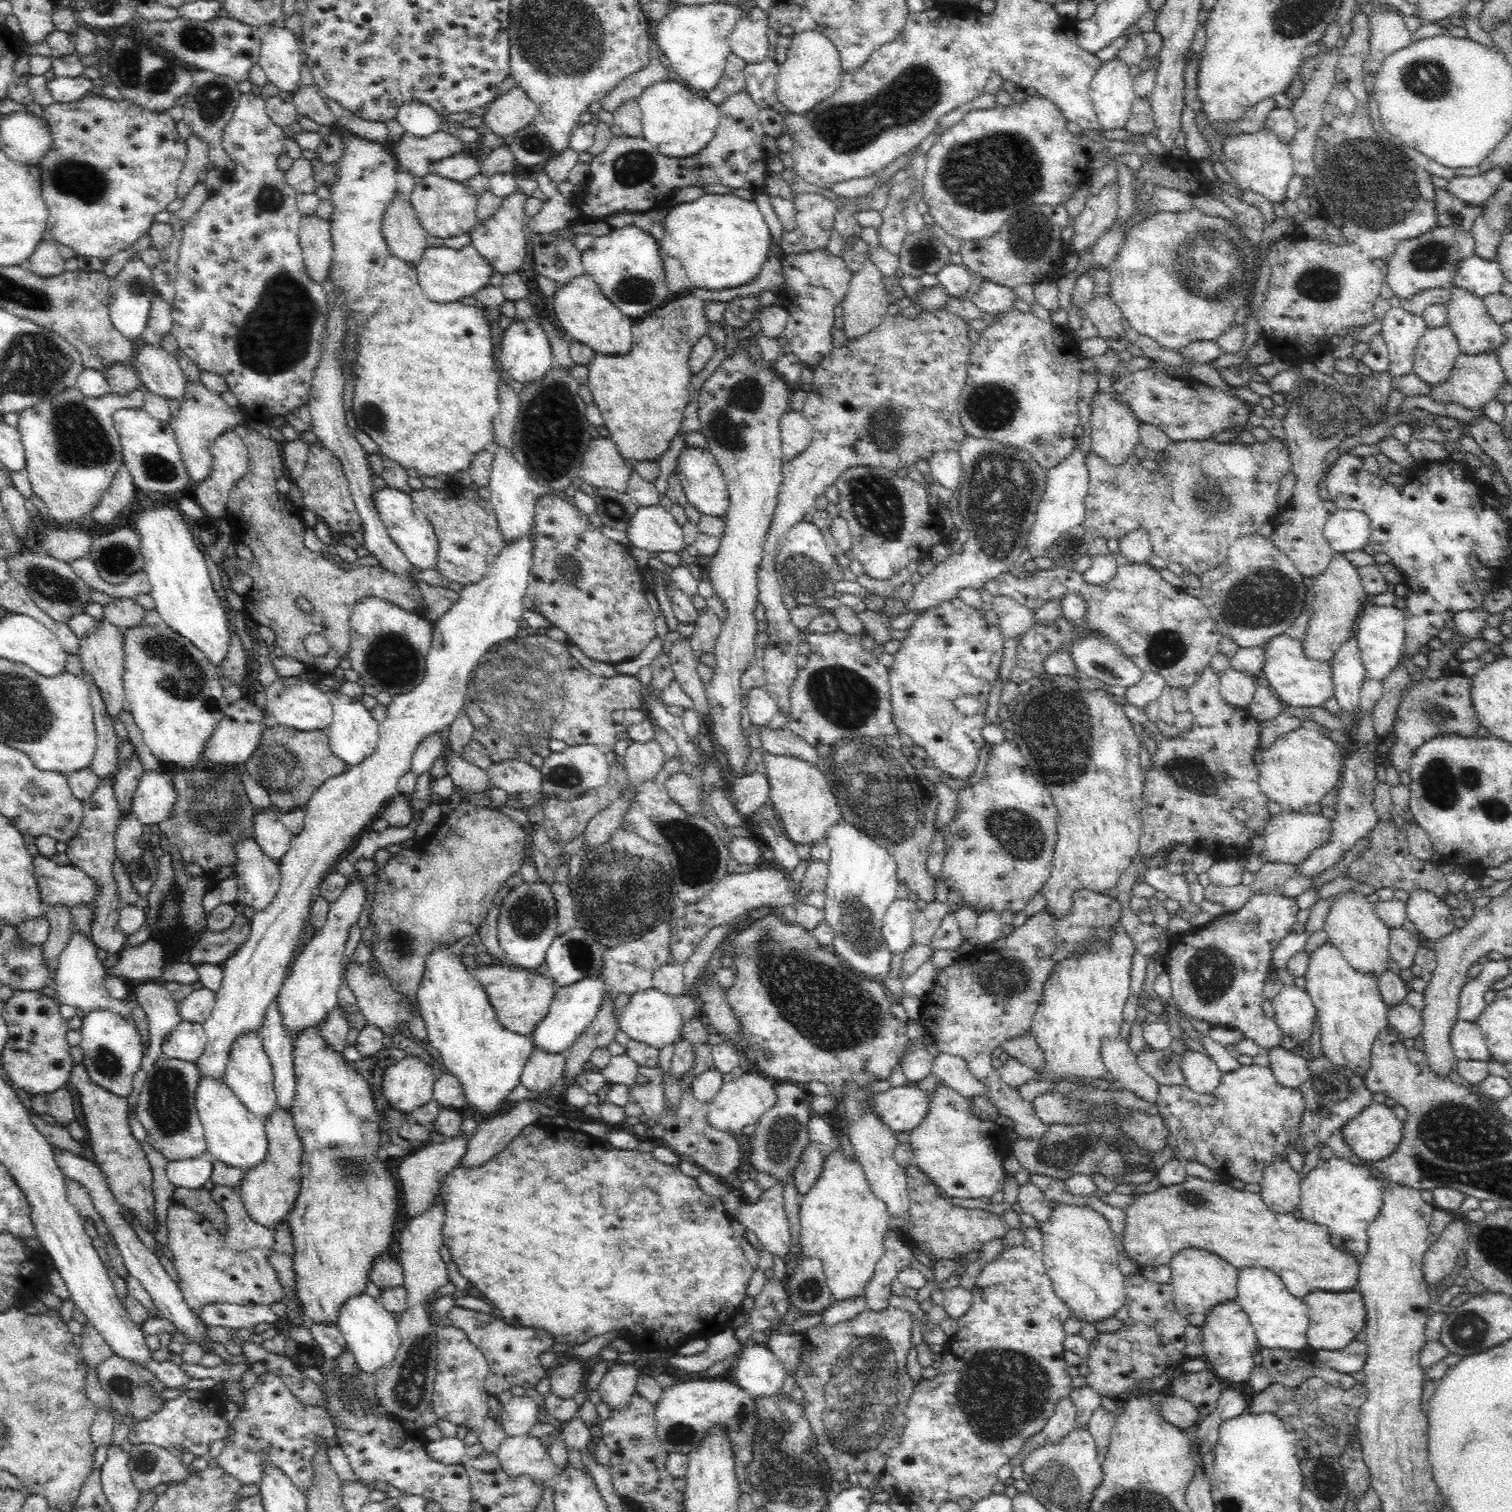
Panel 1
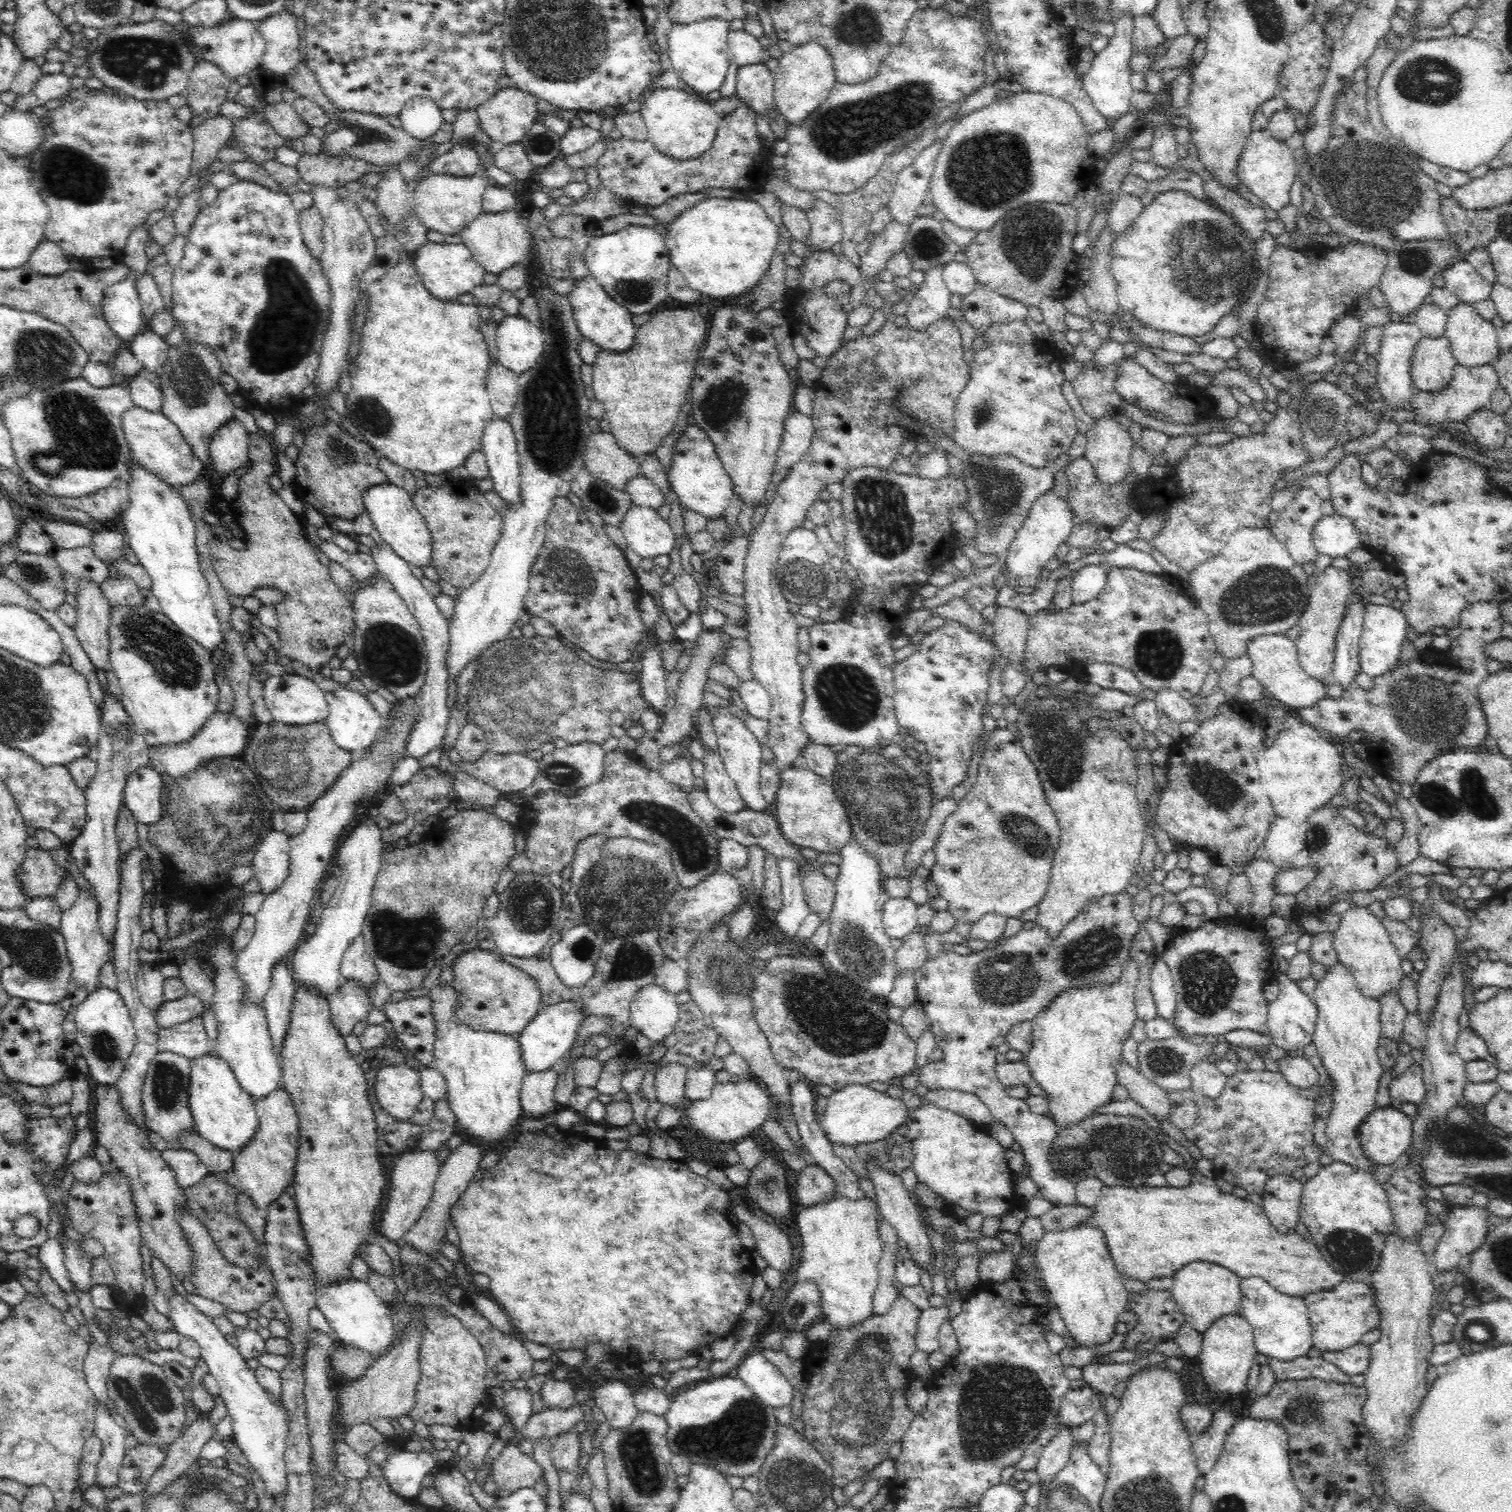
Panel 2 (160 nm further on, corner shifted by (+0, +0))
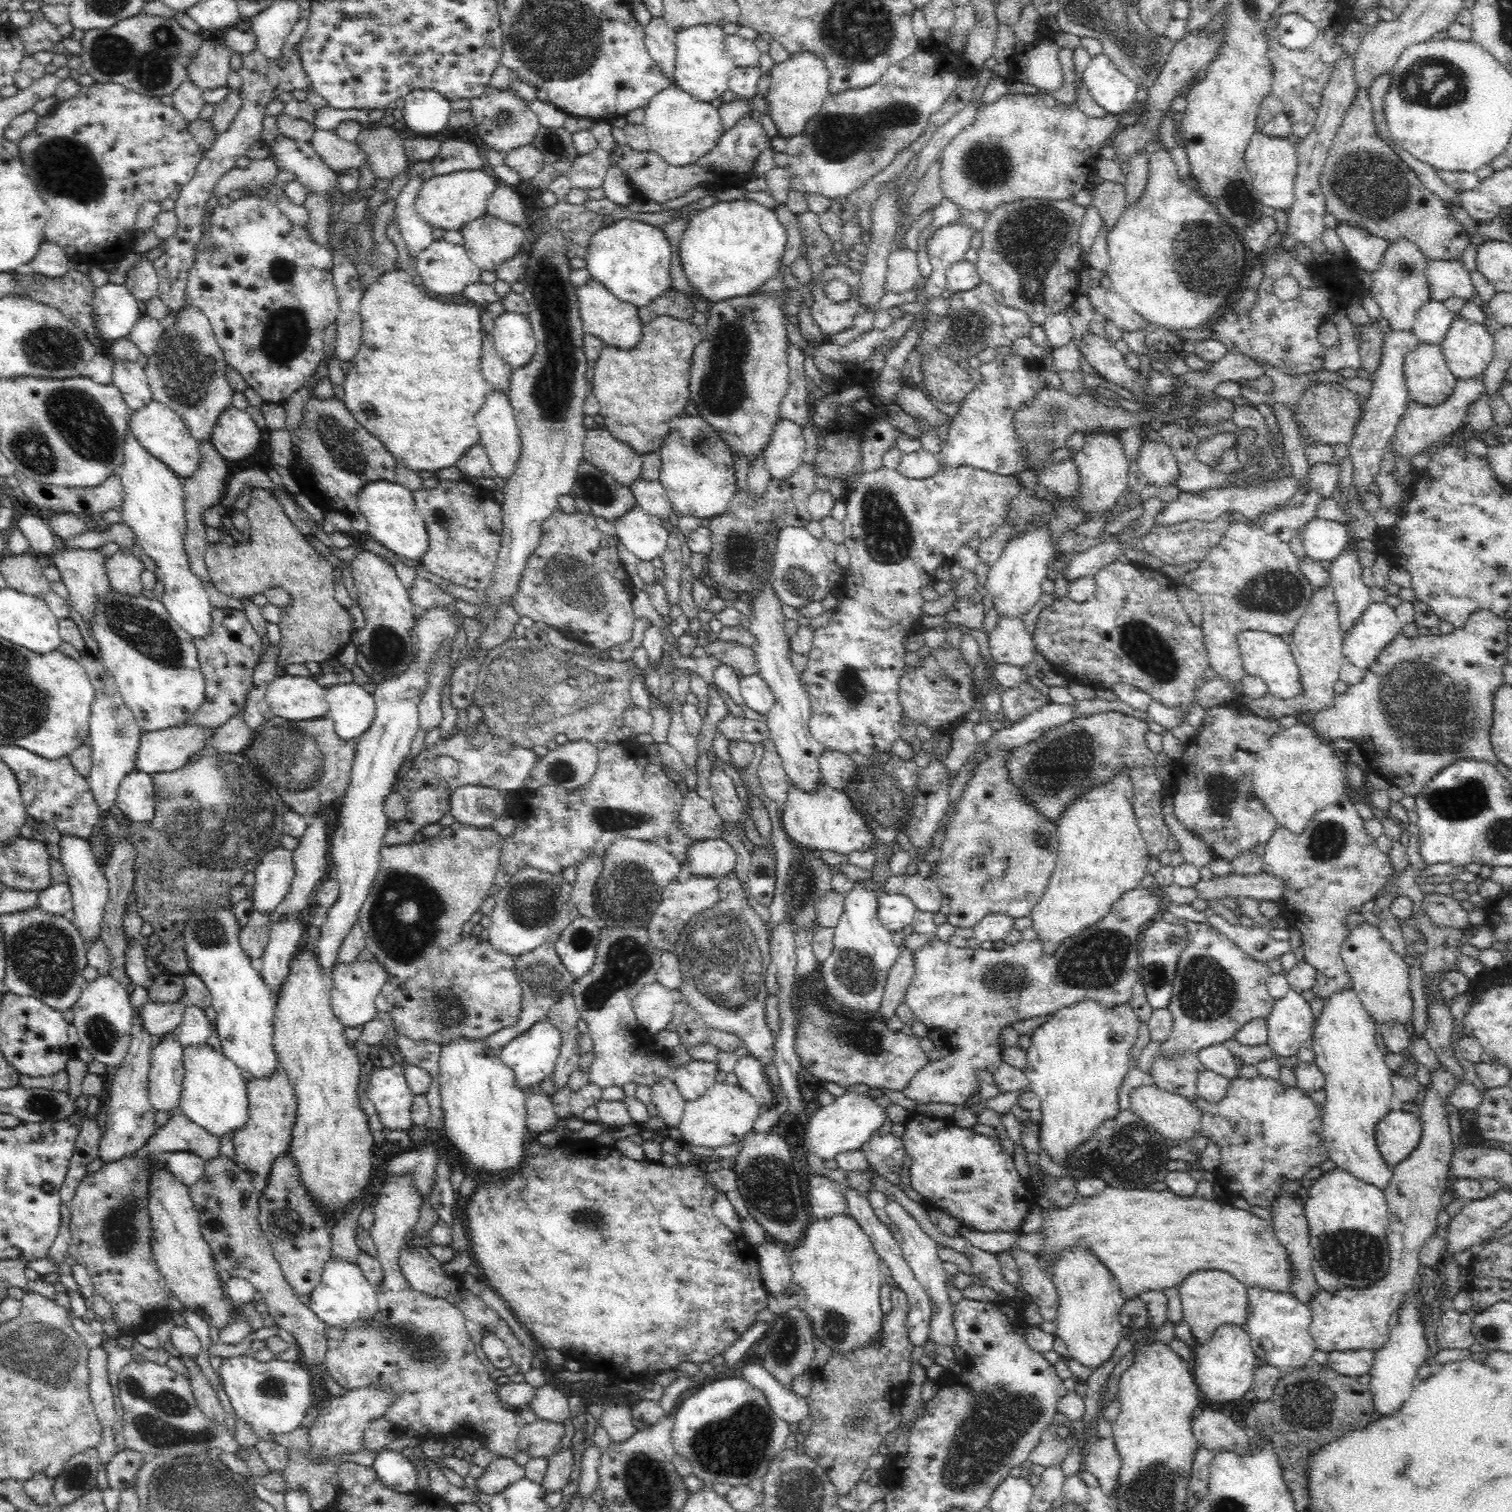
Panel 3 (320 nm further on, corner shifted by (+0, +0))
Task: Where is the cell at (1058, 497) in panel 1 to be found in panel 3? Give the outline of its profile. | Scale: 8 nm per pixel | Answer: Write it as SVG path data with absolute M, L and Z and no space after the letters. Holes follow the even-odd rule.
M1034 520L1027 524L1023 531L1004 546L1002 556L988 570L985 588L990 594L994 610L1000 615L1020 617L1027 614L1043 594L1042 580L1047 577L1046 571L1058 556L1058 547L1053 539L1053 532L1048 521Z

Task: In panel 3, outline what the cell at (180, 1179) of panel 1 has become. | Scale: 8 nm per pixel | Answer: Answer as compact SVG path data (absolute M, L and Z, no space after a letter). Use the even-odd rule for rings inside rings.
M165 1152L160 1158L167 1170L172 1172L187 1187L200 1180L204 1172L204 1164L206 1163L191 1152Z

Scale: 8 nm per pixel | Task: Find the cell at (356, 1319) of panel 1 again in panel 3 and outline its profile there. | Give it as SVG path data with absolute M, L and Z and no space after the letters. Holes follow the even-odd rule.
M336 1257L325 1264L307 1307L329 1328L342 1332L365 1330L378 1312L377 1294L357 1264Z

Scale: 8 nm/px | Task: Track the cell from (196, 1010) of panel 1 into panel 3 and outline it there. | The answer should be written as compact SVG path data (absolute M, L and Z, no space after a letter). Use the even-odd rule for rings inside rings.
M148 1001L142 1008L144 1025L156 1036L166 1036L182 1023L186 1013L186 1002L157 1003Z

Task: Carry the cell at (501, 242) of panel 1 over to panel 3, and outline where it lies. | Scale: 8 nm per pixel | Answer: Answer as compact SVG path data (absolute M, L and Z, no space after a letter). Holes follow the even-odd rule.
M490 213L468 222L459 230L464 238L463 247L474 264L481 270L495 271L500 264L519 254L524 244L524 230Z

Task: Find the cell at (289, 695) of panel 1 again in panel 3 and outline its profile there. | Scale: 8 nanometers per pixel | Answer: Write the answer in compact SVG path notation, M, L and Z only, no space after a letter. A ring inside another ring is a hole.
M282 675L270 682L265 699L274 717L284 720L316 720L328 716L325 689L312 678Z

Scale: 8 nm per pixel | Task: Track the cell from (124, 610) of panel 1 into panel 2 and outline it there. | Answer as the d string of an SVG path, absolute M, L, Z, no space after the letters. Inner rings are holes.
M128 576L109 577L100 584L100 590L108 601L111 610L120 607L138 608L143 606L145 598L139 593L140 588Z

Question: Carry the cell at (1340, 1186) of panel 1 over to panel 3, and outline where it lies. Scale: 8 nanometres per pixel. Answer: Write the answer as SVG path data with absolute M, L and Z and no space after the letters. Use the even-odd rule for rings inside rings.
M1334 1168L1322 1173L1310 1186L1303 1209L1313 1258L1339 1283L1362 1288L1386 1274L1390 1262L1386 1240L1390 1211L1383 1189L1342 1168Z

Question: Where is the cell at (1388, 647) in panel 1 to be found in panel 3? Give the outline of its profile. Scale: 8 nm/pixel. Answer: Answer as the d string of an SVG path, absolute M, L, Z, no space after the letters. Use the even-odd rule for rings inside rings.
M1370 602L1368 608L1357 618L1356 624L1350 628L1350 634L1343 637L1343 653L1348 662L1367 671L1375 664L1380 652L1384 650L1402 631L1404 624L1400 622L1394 608L1384 602Z

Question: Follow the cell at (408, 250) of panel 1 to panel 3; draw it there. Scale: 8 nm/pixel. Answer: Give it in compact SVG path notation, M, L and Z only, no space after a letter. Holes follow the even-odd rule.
M394 127L362 128L356 142L368 153L370 172L376 180L389 185L400 174L408 172L403 138Z

